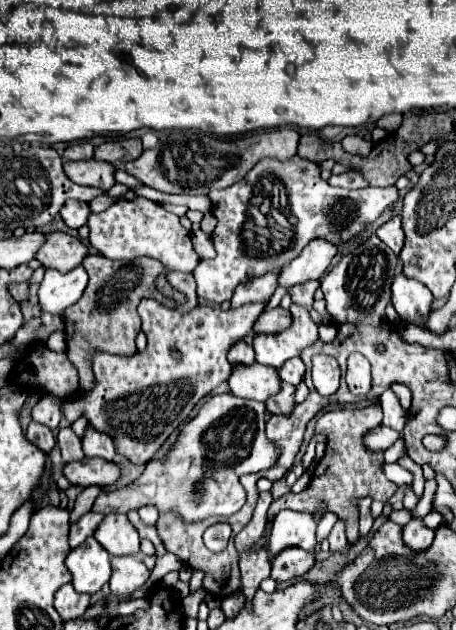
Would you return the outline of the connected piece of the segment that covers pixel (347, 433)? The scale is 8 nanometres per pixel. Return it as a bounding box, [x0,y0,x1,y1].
[268,404,398,542]

